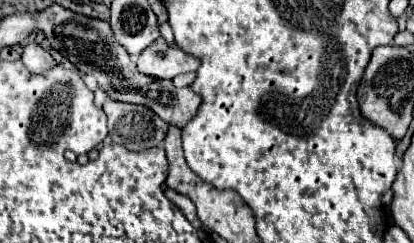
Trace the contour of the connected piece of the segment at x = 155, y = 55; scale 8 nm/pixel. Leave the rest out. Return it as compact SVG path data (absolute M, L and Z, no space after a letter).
M163 37L137 57L137 71L153 79L173 79L181 73L197 71L197 67L199 59L183 53L179 47L169 47Z

